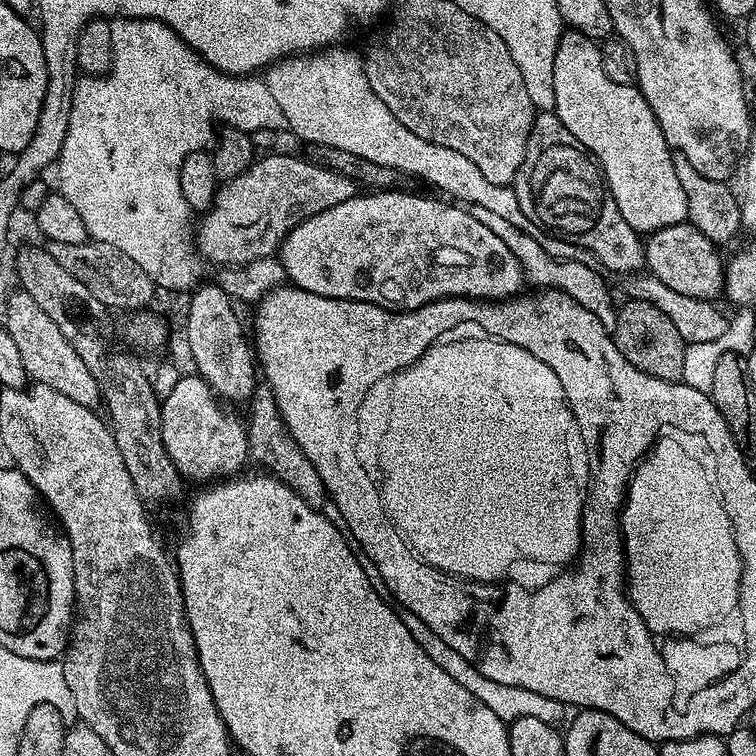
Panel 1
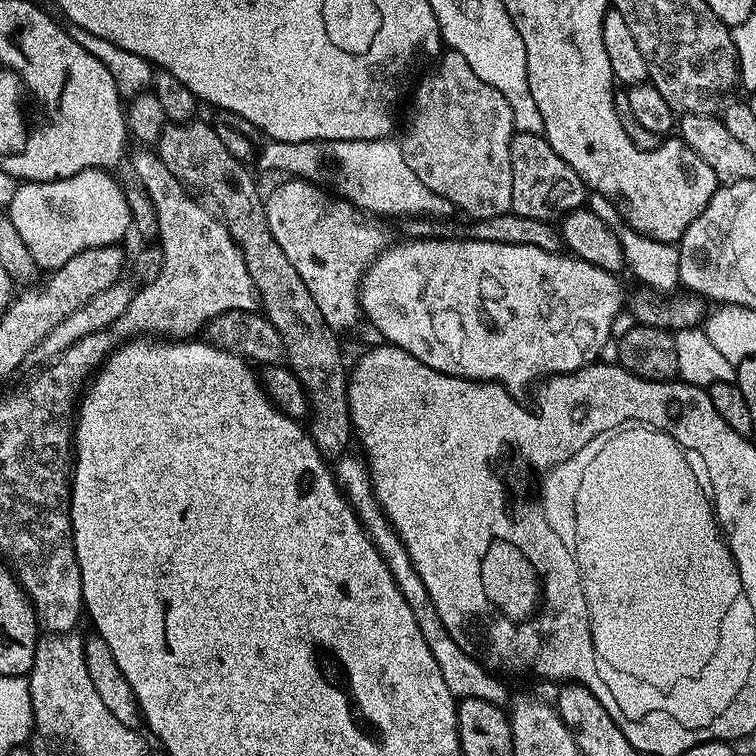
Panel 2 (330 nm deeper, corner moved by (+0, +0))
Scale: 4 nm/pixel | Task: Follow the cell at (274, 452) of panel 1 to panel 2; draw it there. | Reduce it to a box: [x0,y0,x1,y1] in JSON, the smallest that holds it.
[154,118,354,458]

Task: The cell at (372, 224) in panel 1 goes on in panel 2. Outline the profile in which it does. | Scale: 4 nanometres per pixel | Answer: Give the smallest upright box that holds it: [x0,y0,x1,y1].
[360,238,626,398]

